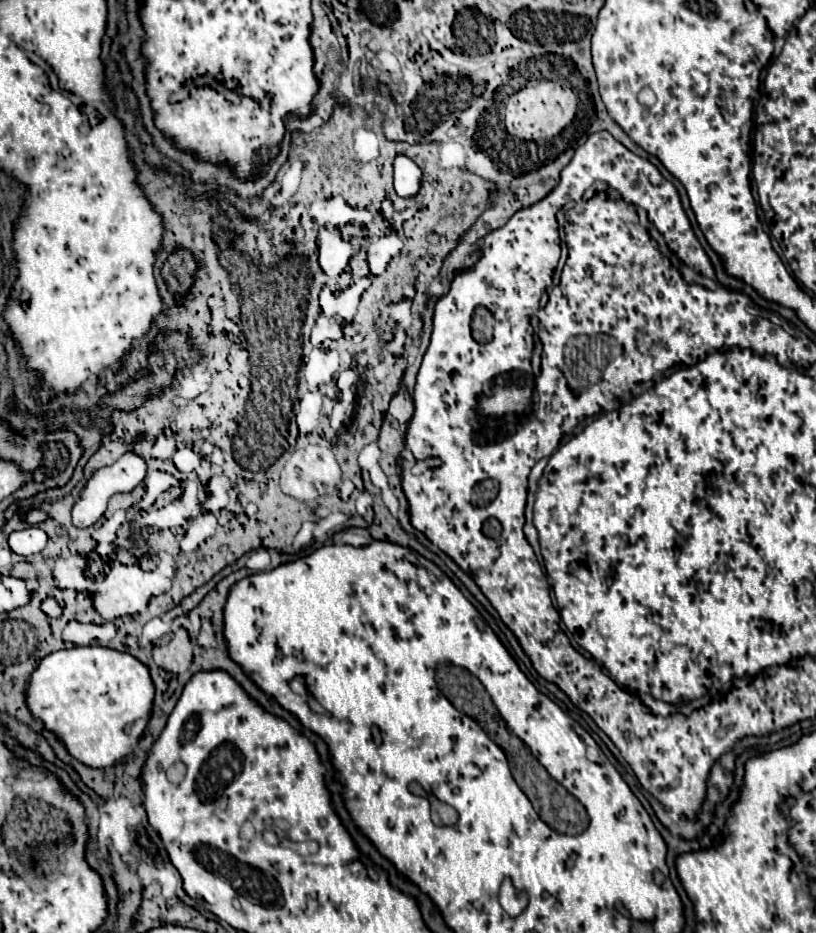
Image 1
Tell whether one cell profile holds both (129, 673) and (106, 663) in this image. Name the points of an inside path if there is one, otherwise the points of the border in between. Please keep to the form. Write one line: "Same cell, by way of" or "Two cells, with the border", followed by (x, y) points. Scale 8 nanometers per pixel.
Same cell, by way of (114, 676)

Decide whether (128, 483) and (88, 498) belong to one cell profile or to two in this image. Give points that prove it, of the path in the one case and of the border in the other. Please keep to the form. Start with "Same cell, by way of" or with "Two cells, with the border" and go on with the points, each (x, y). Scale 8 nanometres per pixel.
Same cell, by way of (108, 485)

